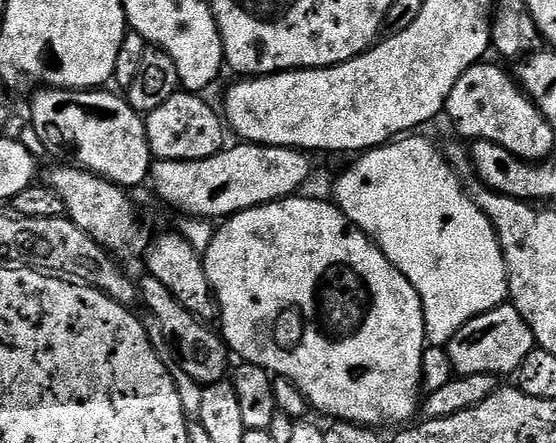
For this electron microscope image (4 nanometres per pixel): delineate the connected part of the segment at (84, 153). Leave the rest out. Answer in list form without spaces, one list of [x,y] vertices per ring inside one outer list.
[[[55,88],[37,89],[32,98],[32,126],[36,134],[48,146],[73,146],[76,149],[75,161],[83,169],[97,174],[100,178],[110,180],[115,186],[133,188],[149,181],[152,172],[152,149],[146,136],[144,118],[136,110],[127,97],[111,94],[108,88],[94,90],[57,90]]]

